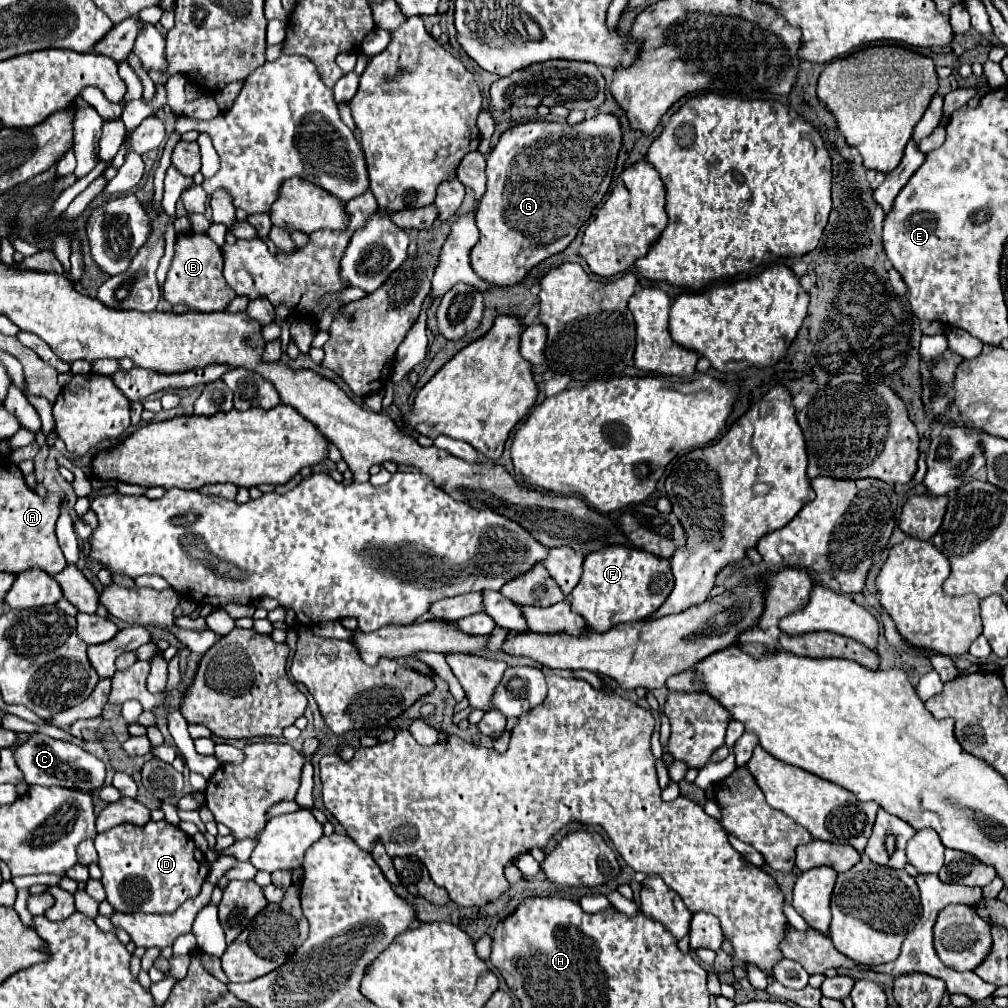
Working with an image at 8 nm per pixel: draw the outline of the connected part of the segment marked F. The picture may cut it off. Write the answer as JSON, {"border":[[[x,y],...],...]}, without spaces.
{"border":[[[611,545],[589,553],[583,561],[583,575],[571,593],[571,609],[579,613],[593,631],[605,633],[613,625],[651,617],[673,589],[671,565],[635,547]]]}

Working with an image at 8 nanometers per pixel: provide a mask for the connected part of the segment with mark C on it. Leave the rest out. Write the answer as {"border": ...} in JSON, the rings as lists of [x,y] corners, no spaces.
{"border":[[[31,735],[31,739],[23,745],[15,747],[15,761],[19,769],[25,773],[27,783],[31,785],[57,785],[67,789],[77,789],[85,793],[93,793],[95,789],[105,785],[105,765],[95,755],[79,749],[73,743],[57,741],[47,735]]]}

